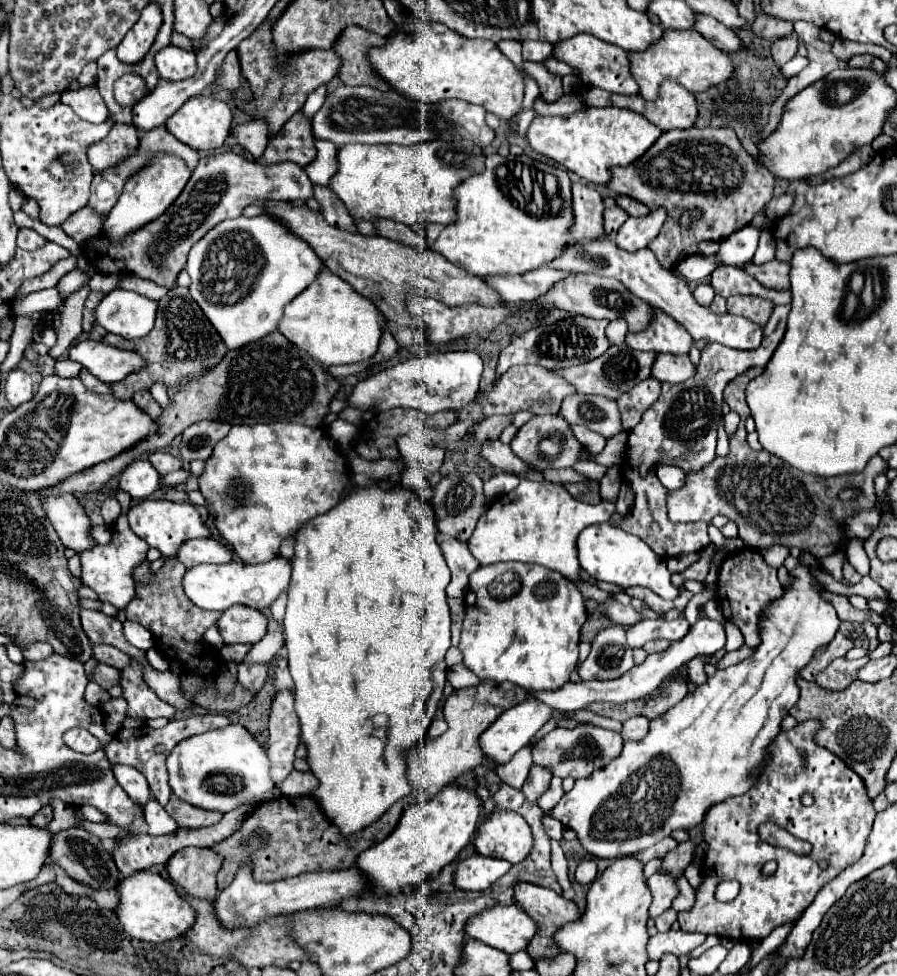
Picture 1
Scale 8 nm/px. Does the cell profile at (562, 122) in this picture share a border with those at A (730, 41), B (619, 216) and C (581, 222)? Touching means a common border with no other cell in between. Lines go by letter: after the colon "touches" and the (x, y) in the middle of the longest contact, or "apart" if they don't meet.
A: apart
B: apart
C: touches (587, 182)

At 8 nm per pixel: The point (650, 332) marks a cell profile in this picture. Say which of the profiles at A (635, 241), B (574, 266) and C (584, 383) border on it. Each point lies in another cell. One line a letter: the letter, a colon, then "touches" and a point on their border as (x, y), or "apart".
A: apart
B: touches (675, 320)
C: touches (639, 349)

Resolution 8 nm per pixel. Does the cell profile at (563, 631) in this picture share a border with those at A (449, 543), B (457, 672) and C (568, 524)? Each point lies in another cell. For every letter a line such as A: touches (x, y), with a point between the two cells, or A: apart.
A: touches (468, 580)
B: touches (471, 671)
C: touches (538, 565)

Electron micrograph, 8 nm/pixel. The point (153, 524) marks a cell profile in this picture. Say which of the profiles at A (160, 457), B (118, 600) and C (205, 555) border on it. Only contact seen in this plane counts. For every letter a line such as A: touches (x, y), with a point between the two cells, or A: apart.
A: apart
B: touches (139, 536)
C: touches (187, 539)

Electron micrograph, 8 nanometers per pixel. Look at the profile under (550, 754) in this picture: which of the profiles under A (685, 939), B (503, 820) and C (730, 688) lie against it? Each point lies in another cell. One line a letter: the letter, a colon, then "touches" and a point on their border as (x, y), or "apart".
A: apart
B: apart
C: touches (603, 766)

